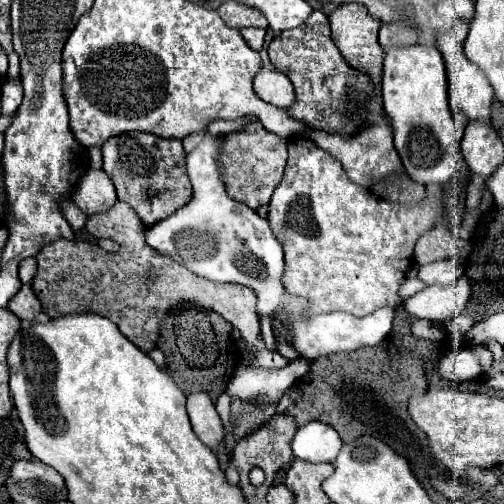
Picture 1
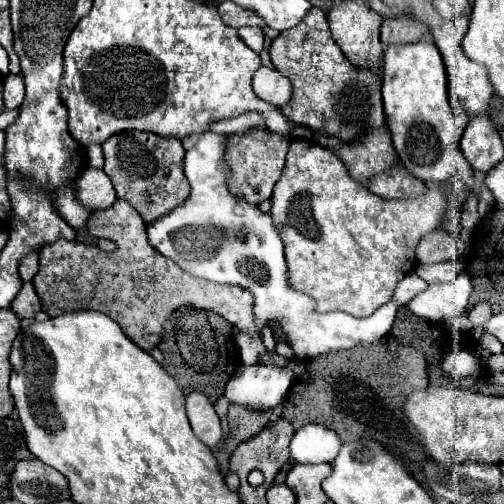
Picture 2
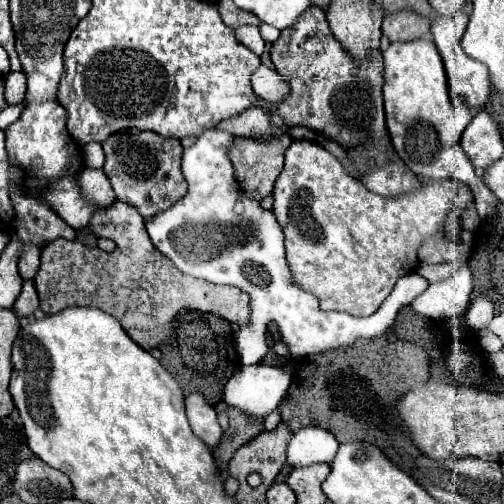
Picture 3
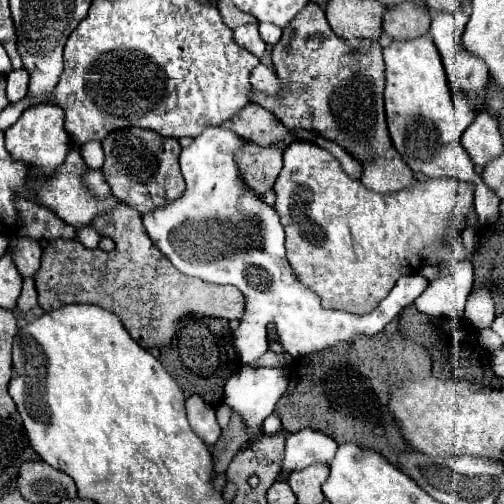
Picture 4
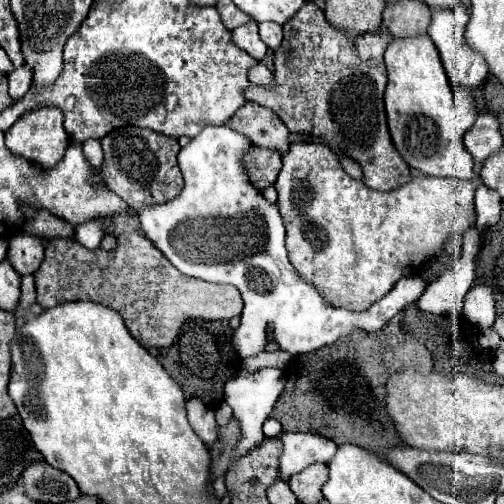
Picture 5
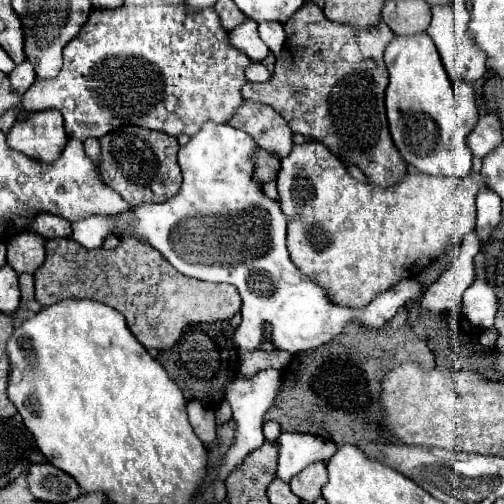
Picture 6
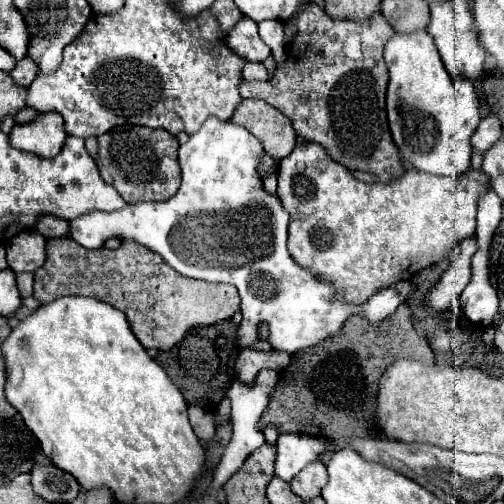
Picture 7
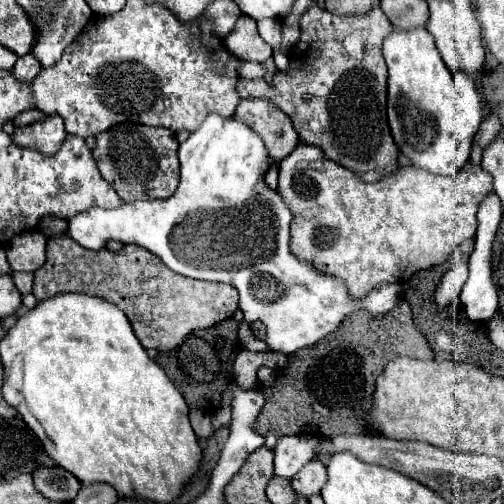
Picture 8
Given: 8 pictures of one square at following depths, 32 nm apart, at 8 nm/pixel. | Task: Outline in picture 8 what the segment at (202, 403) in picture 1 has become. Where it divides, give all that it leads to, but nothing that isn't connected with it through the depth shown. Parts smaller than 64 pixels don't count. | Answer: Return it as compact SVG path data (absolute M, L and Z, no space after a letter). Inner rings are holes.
M190 410L190 424L192 424L192 428L194 428L198 438L206 438L208 440L214 434L212 416L202 412L202 410Z

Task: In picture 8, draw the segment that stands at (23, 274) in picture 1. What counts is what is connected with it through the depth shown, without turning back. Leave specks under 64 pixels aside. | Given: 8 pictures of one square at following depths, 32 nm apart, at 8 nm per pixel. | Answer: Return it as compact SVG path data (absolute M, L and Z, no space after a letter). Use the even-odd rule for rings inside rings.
M30 230L16 234L8 248L8 264L12 272L34 272L44 264L44 246L46 246L46 236L40 230Z

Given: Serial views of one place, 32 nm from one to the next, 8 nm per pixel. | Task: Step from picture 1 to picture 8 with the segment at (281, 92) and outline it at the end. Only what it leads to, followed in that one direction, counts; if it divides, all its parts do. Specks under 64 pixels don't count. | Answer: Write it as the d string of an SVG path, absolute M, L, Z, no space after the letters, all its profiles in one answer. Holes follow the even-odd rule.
M242 62L242 66L240 66L240 76L242 78L256 80L256 78L264 78L264 74L266 74L266 70L258 62Z

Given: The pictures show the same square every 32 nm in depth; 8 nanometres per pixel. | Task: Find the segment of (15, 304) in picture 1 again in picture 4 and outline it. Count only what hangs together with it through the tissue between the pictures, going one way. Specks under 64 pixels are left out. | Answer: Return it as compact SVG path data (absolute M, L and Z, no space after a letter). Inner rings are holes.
M24 278L24 286L22 286L22 294L18 298L16 308L22 314L28 314L32 308L38 306L38 298L36 298L36 288L34 288L34 280L32 278Z

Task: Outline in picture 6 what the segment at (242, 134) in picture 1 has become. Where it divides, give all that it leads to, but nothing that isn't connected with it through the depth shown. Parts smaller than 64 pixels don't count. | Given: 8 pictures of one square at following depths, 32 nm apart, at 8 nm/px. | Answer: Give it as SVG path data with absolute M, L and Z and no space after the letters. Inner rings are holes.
M258 150L254 152L254 180L264 186L266 182L274 180L278 170L280 170L280 158L272 152L266 152L266 150Z

